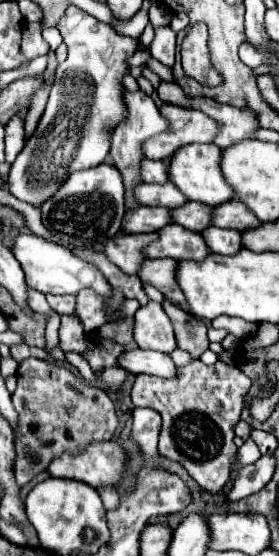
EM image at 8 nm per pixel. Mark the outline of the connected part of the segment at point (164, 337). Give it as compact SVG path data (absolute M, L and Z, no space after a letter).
M155 301L147 303L145 307L139 307L139 311L135 313L133 335L135 335L135 343L141 349L171 353L177 347L171 321L165 315L163 307Z

